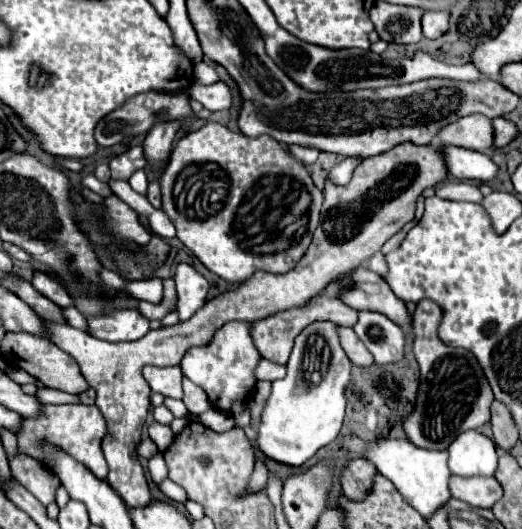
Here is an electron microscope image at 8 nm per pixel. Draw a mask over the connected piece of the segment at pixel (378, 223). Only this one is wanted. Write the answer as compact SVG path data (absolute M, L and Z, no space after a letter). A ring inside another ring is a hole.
M403 142L379 156L371 156L361 162L349 184L339 186L329 178L325 180L325 202L321 208L321 222L313 234L309 252L299 260L297 268L285 274L257 272L237 290L219 294L205 302L189 320L173 326L161 326L147 332L135 342L105 342L89 336L69 324L47 322L47 330L55 346L71 354L89 386L97 390L97 408L105 416L107 434L103 440L103 454L109 464L109 484L131 508L145 506L151 500L147 478L139 462L137 446L141 442L141 430L149 412L151 388L143 378L145 364L179 364L181 356L197 344L205 344L213 332L229 320L261 320L265 316L303 306L307 300L317 296L325 284L337 280L345 272L361 266L367 258L381 250L381 246L397 234L407 222L415 218L417 198L425 188L433 188L447 178L447 164L439 142L417 146Z

